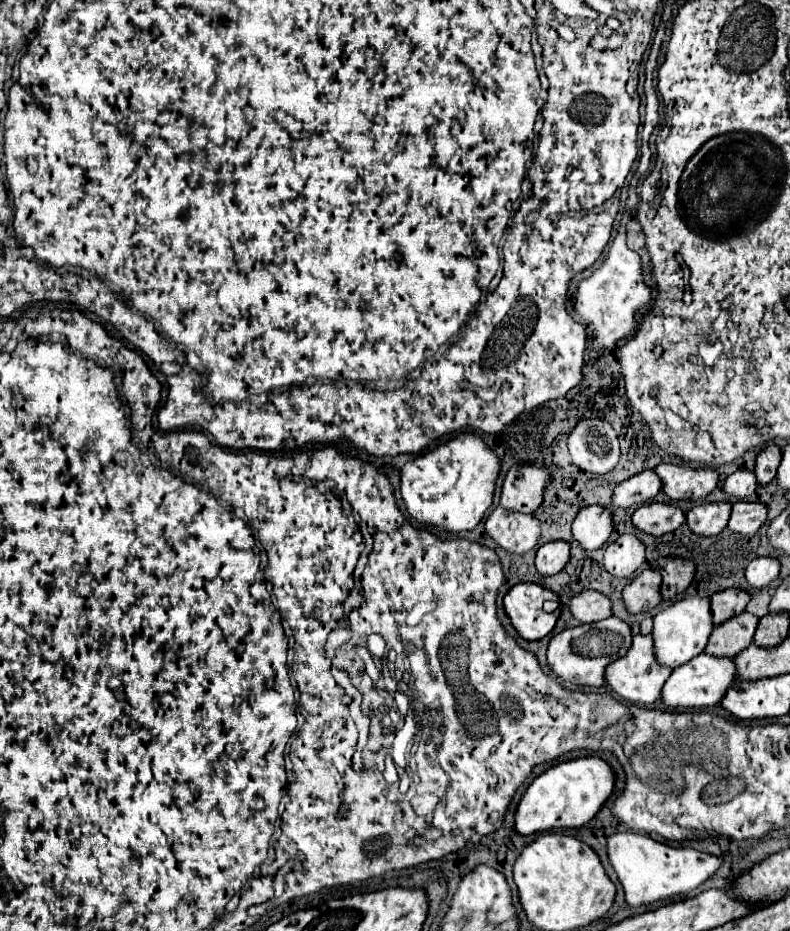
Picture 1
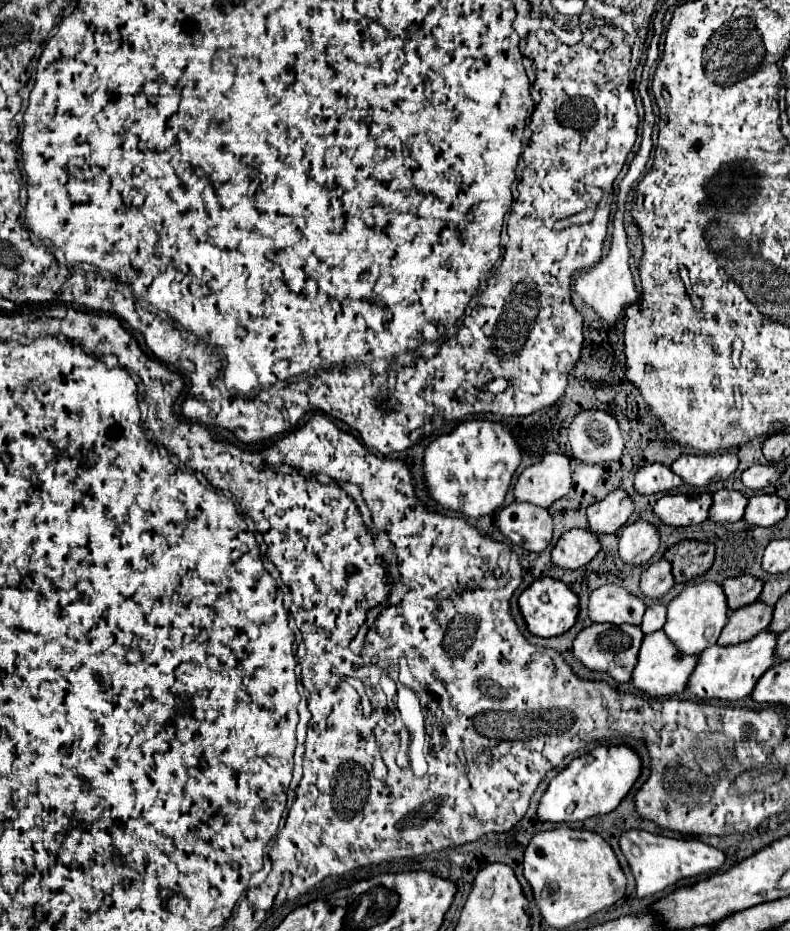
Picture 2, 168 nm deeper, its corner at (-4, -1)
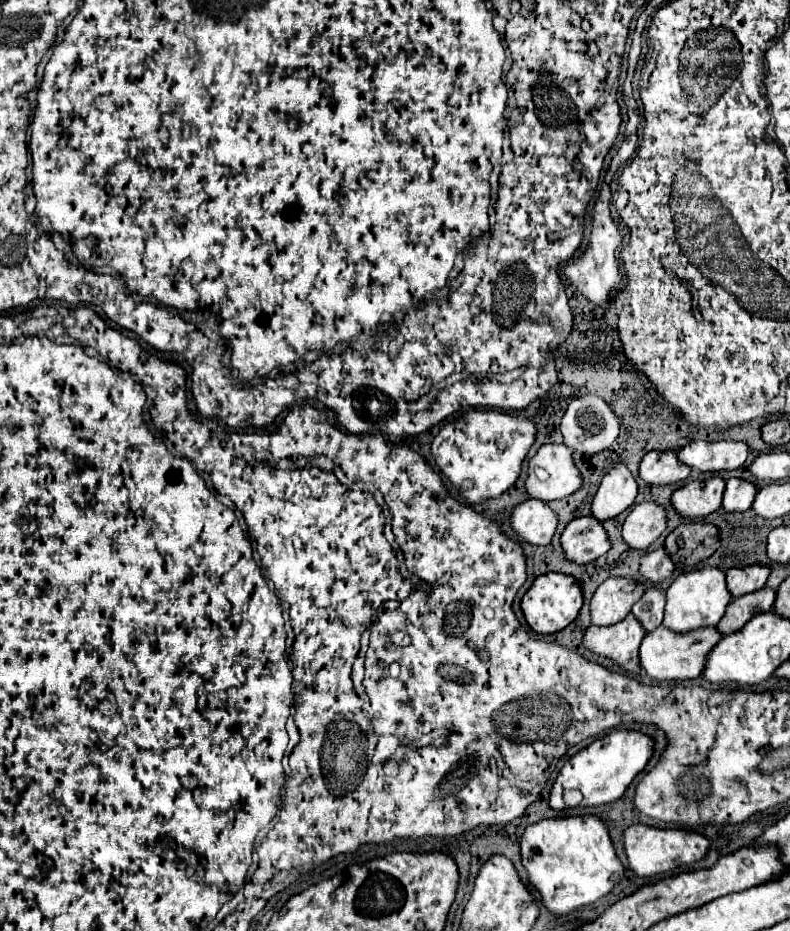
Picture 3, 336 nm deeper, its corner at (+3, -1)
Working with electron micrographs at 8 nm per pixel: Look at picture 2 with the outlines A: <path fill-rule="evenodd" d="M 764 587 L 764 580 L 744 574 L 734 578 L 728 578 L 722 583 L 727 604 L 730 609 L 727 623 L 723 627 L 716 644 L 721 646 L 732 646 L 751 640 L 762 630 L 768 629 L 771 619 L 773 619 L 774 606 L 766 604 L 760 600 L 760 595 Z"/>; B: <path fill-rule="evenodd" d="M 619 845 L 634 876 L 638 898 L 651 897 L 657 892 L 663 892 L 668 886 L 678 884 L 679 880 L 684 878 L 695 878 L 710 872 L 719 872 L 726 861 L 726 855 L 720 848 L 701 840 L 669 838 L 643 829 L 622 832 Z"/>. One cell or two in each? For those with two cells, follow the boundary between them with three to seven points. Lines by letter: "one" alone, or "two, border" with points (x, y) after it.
A: two, border (759, 599), (757, 598), (751, 603), (730, 611)
B: one

